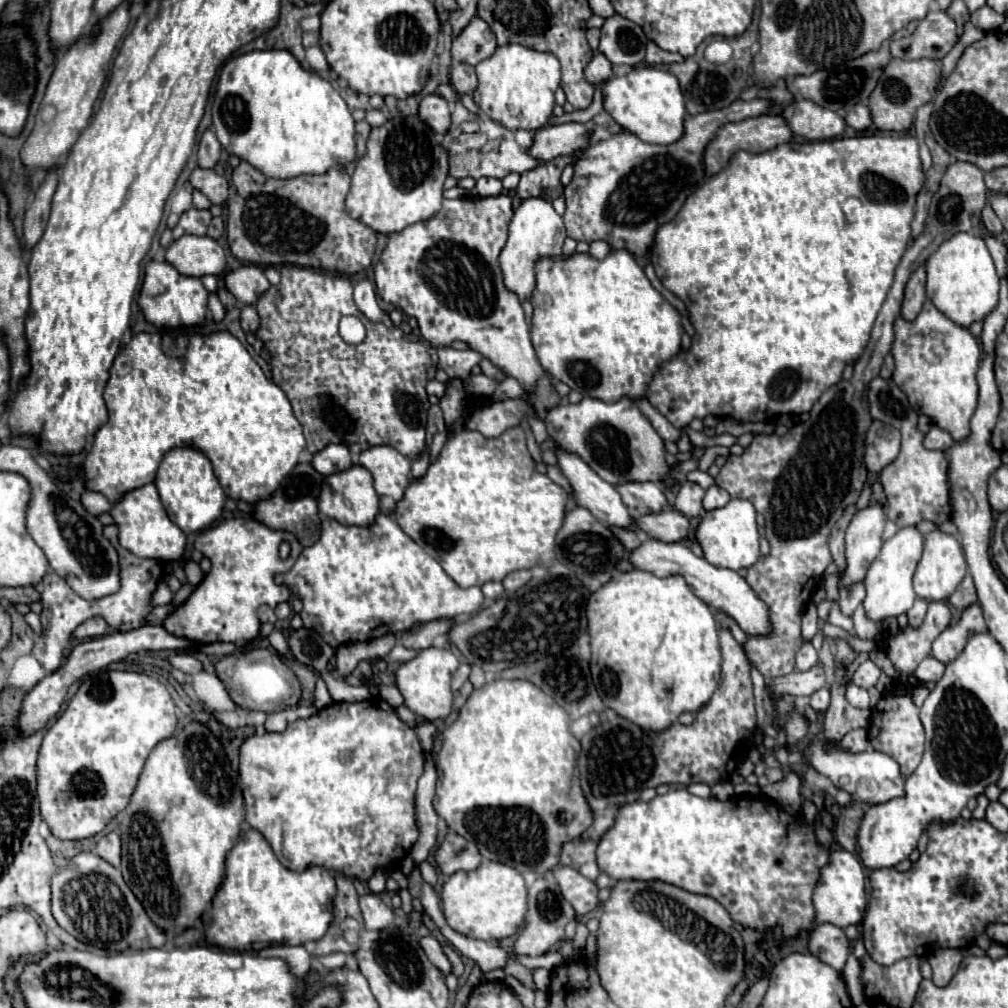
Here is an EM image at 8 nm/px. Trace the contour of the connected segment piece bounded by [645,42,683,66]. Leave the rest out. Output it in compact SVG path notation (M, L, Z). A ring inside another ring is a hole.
M649 42L649 44L647 44L647 56L645 56L645 62L647 62L649 66L671 64L671 62L681 62L681 60L683 60L681 54L673 54L673 52L661 50L655 42Z

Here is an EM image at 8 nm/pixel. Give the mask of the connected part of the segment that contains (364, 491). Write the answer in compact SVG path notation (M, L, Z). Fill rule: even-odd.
M363 466L327 476L319 496L319 512L343 526L371 526L379 514L379 494L373 488L373 476Z

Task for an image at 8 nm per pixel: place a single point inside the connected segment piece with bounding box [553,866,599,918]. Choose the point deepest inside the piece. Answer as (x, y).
(581, 893)

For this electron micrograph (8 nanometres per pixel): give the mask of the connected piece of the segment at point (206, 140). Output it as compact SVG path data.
M207 130L199 142L199 150L197 150L197 160L199 160L199 168L213 168L219 162L221 156L221 144L215 136L213 130Z

